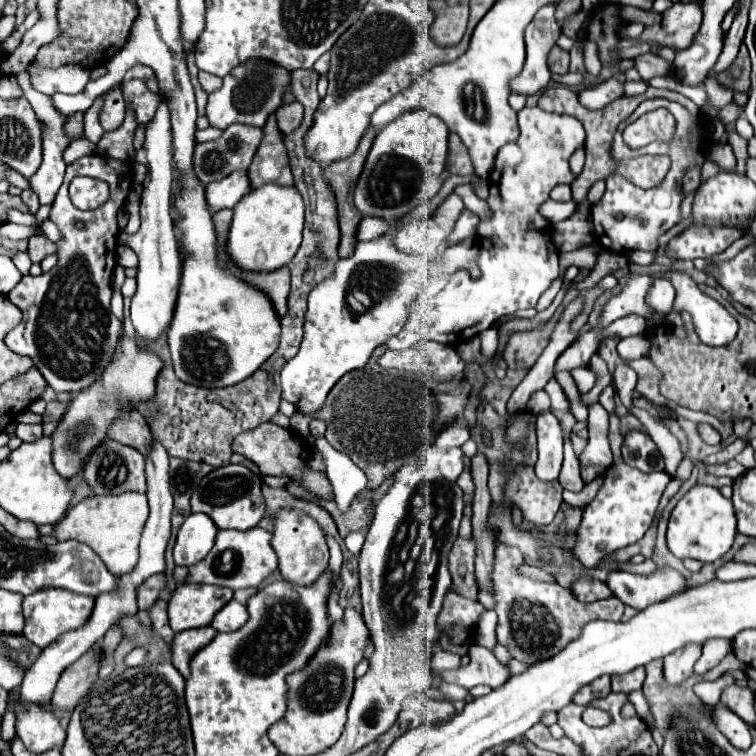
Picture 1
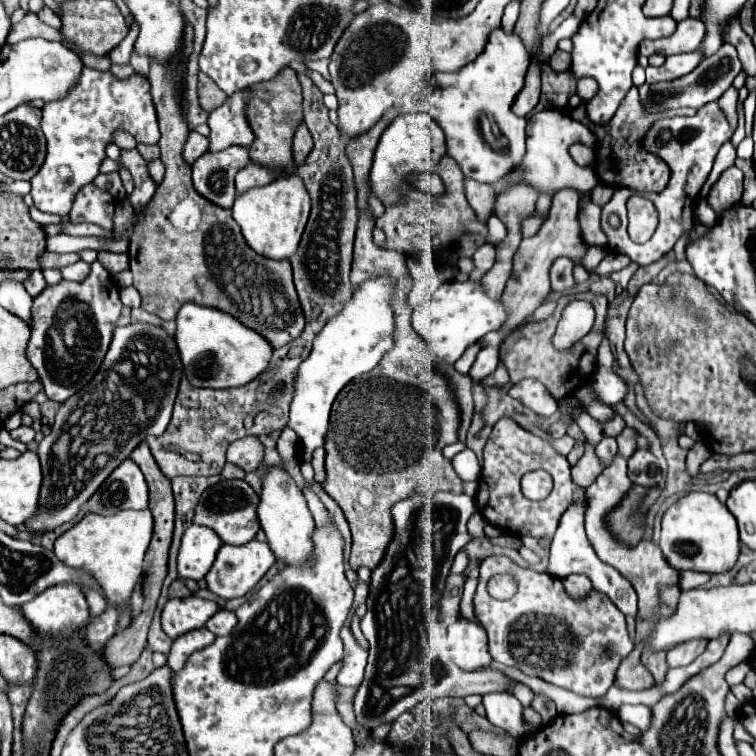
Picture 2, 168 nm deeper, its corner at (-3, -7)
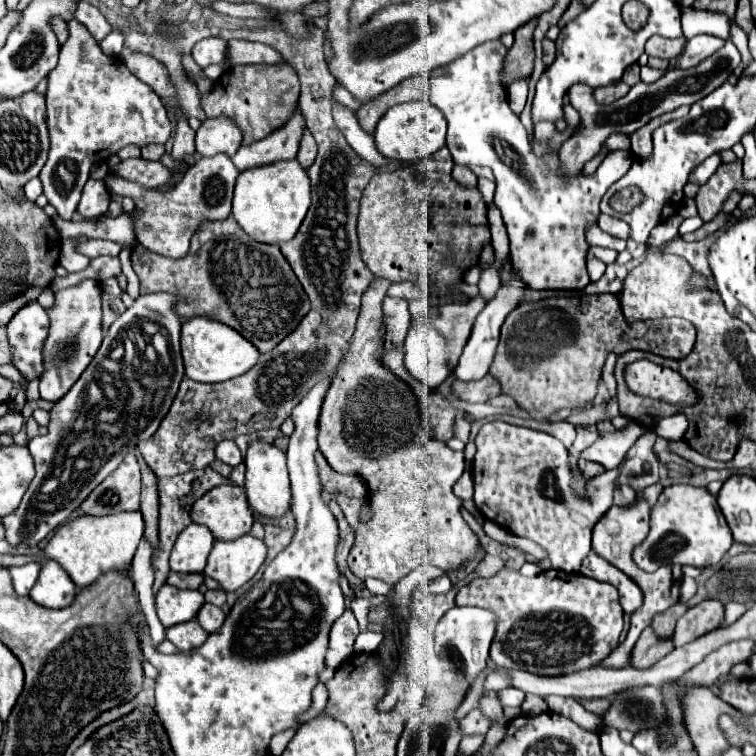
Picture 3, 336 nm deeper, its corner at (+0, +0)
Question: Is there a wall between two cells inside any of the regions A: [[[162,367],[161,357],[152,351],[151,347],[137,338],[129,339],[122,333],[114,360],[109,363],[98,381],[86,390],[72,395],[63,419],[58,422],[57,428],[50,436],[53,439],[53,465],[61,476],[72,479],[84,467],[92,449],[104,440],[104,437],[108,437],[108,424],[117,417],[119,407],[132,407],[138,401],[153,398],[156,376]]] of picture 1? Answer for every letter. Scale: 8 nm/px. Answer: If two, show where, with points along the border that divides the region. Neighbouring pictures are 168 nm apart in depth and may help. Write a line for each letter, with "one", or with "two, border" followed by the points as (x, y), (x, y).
A: one

